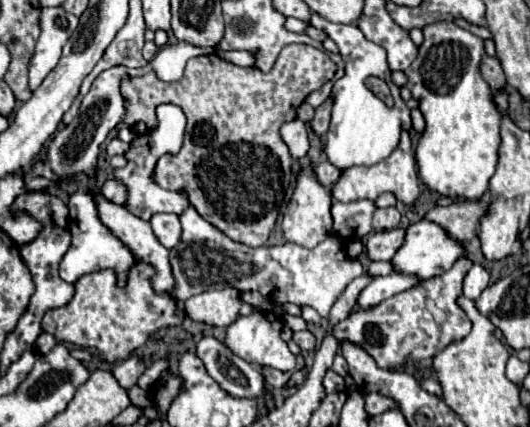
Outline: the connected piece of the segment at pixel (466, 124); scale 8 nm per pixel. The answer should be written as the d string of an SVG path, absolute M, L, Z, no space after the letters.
M455 22L429 24L423 28L423 34L425 42L419 46L419 54L405 70L409 78L407 88L411 90L413 98L419 100L419 110L427 122L415 150L419 178L429 186L429 190L443 196L475 200L489 190L489 180L495 174L501 146L501 114L495 106L493 90L487 86L487 82L483 82L483 74L479 70L479 62L485 56L485 42L469 30L459 28Z

